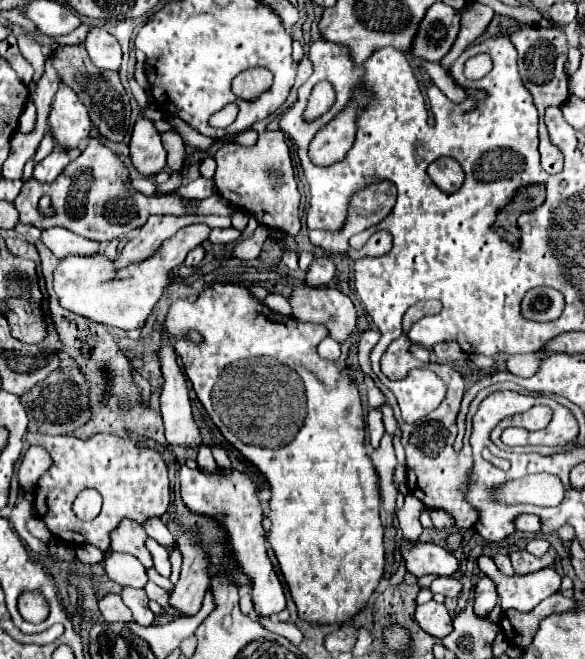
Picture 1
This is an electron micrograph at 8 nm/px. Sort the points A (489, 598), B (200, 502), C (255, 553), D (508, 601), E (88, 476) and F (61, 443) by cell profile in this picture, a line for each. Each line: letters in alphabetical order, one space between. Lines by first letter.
A
B C
D
E F

